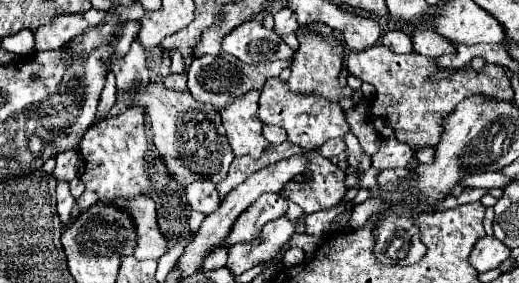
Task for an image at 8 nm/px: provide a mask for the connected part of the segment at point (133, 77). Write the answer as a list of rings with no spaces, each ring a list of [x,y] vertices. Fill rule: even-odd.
[[[139,41],[131,43],[131,49],[121,59],[115,59],[111,65],[111,71],[117,77],[117,89],[131,89],[133,81],[149,81],[149,67],[147,67],[147,55],[145,49],[139,45]]]

